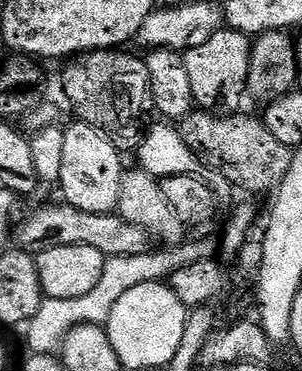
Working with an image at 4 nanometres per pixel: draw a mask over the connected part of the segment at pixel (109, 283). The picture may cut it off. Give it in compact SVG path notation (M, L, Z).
M217 236L214 237L198 237L188 239L180 246L175 247L158 247L144 255L120 255L119 257L108 257L104 263L104 275L100 279L100 283L96 283L93 291L88 291L88 295L80 295L80 299L52 299L45 298L40 303L40 311L36 311L36 315L32 315L32 319L25 326L26 341L30 344L28 347L30 353L49 353L57 354L61 350L66 333L72 331L72 327L77 325L101 325L105 326L106 320L112 315L112 307L116 307L116 302L126 294L132 291L132 287L140 287L140 283L152 283L153 281L165 282L176 271L180 271L180 267L188 267L188 263L200 263L217 258L220 253L220 241Z

